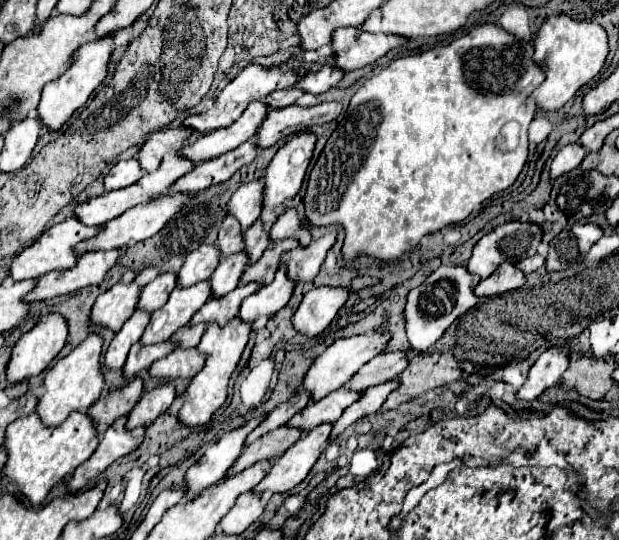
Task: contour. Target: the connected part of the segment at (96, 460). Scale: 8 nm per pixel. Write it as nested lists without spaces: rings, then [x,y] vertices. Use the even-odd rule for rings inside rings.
[[[123,416],[123,418],[115,420],[113,426],[109,426],[109,430],[103,434],[97,450],[93,452],[93,456],[87,462],[83,462],[69,478],[69,492],[79,492],[79,490],[87,488],[109,464],[113,464],[117,458],[139,448],[139,444],[145,438],[145,426],[127,430],[125,424],[127,424],[127,418]]]

